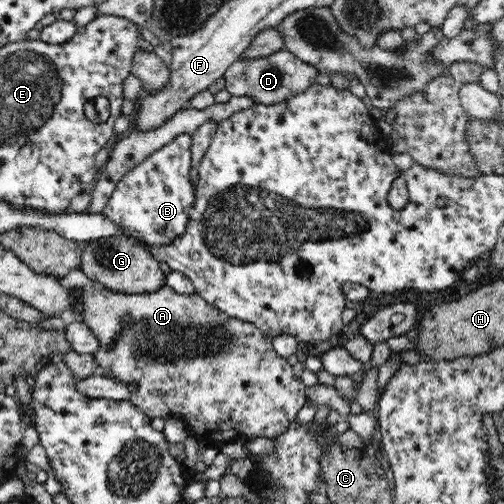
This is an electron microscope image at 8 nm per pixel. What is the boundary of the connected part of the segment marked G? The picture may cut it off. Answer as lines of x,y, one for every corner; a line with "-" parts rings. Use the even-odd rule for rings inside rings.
109,237
88,241
83,250
80,268
91,282
120,294
152,293
162,287
160,263
152,255
126,238

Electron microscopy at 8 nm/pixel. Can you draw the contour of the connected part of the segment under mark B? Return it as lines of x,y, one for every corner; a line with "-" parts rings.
181,134
120,179
103,214
124,227
131,236
142,238
151,246
170,244
184,232
195,206
194,188
190,185
190,161
191,135

